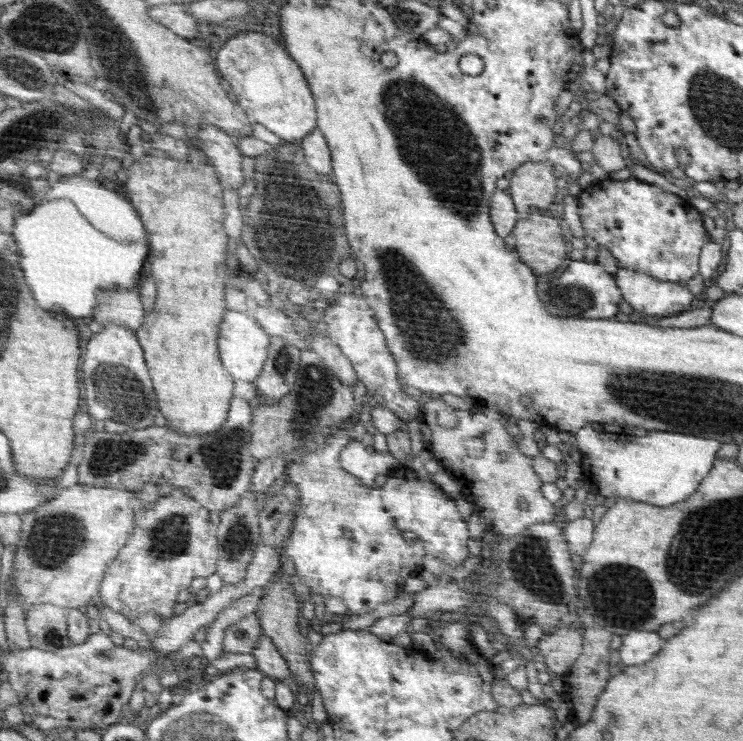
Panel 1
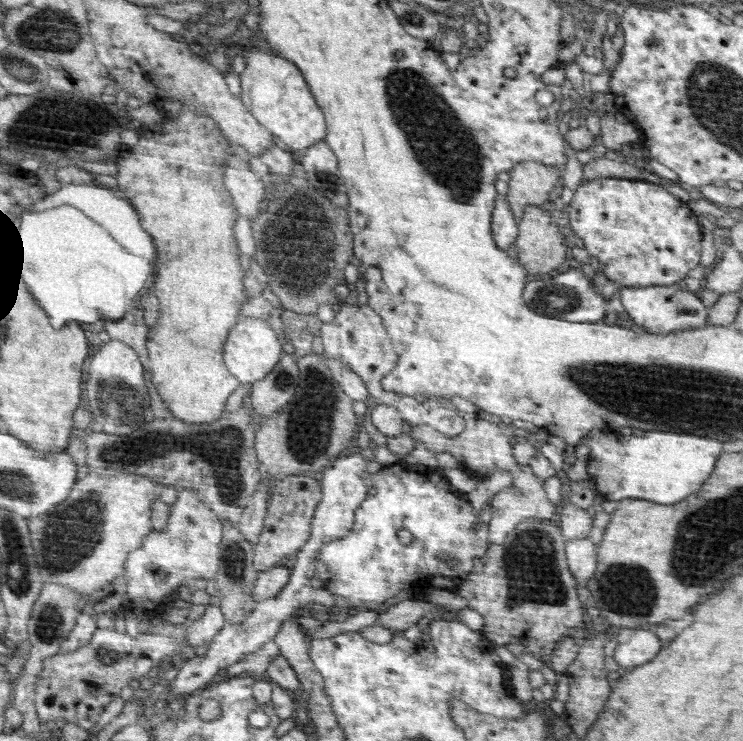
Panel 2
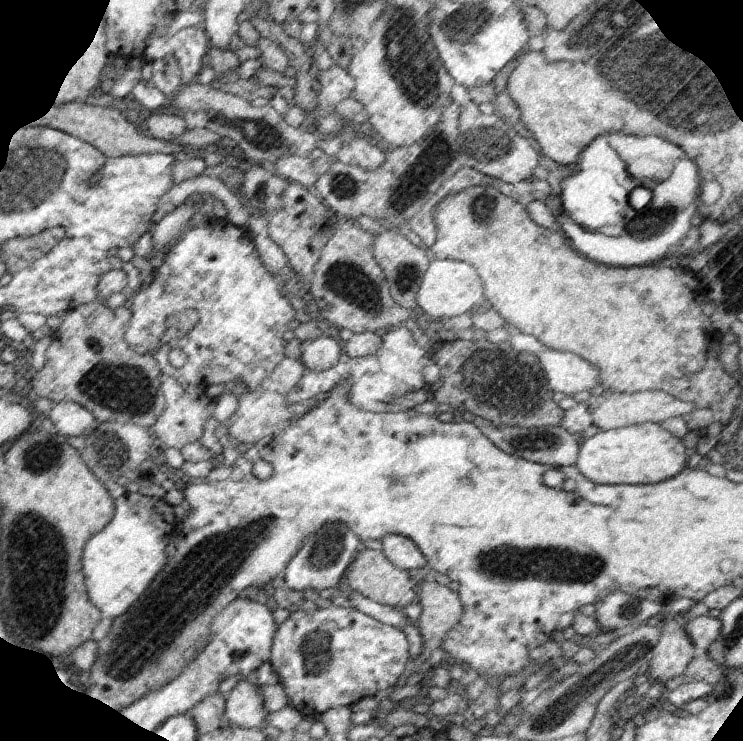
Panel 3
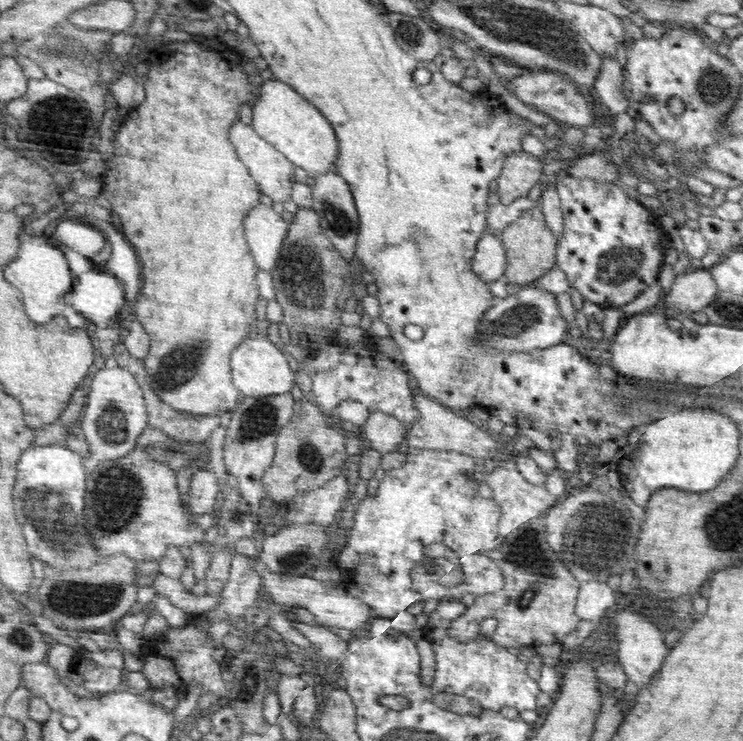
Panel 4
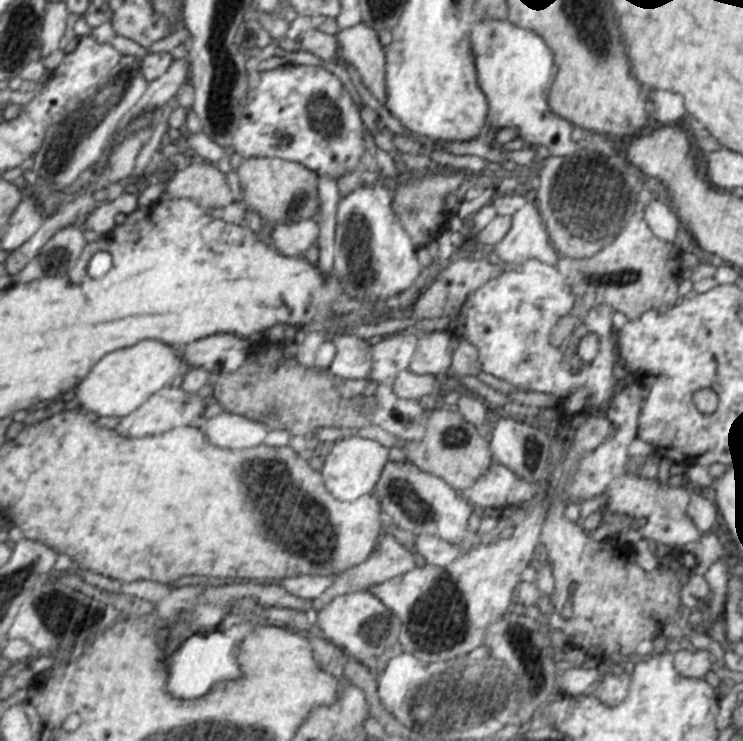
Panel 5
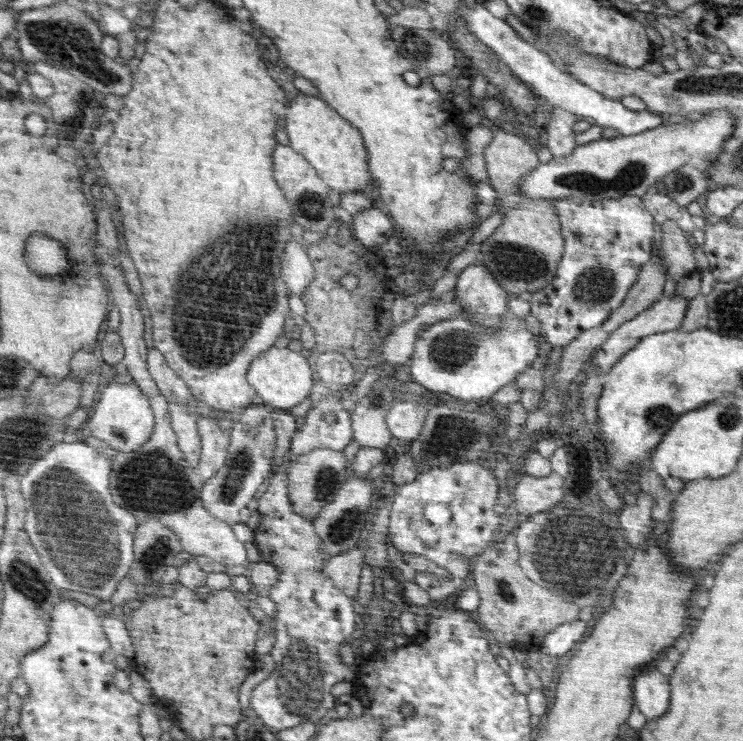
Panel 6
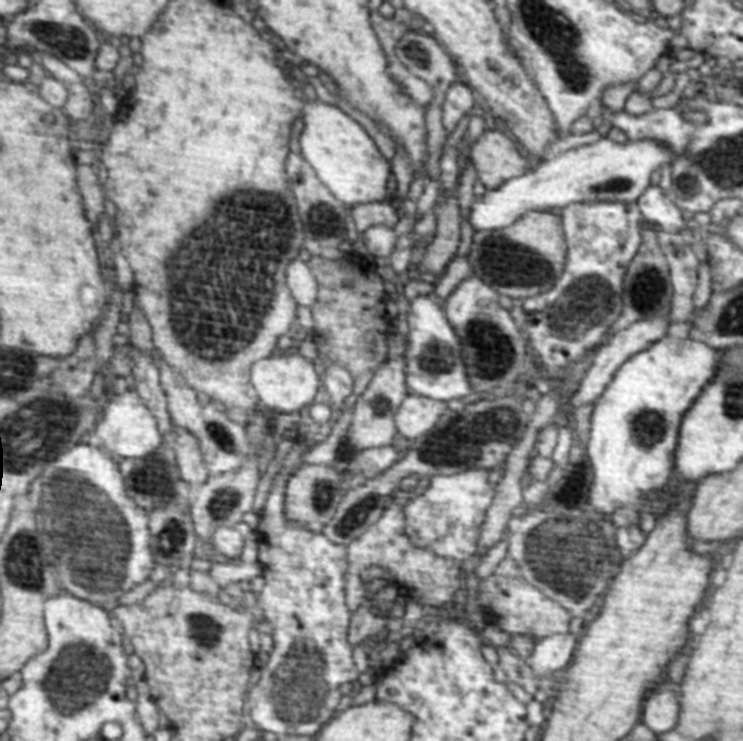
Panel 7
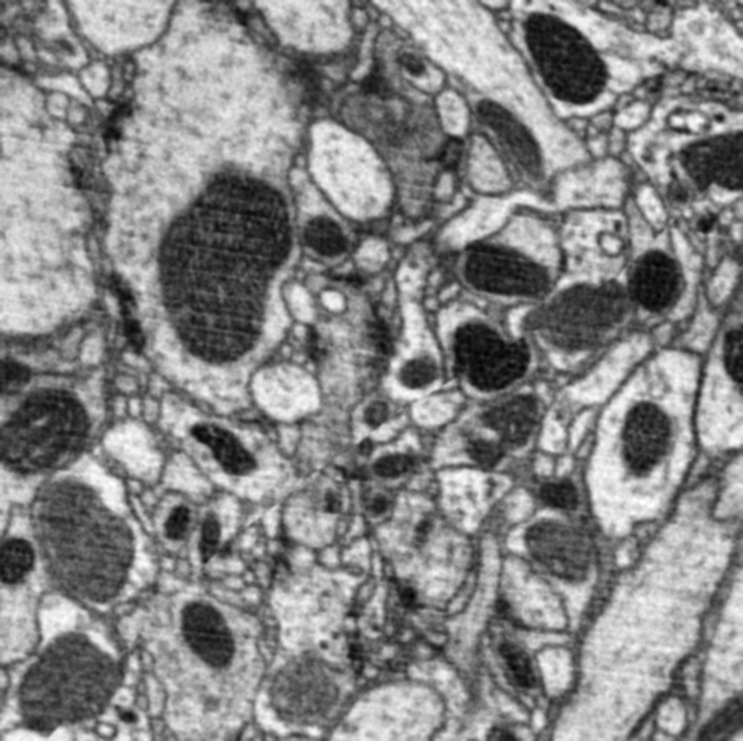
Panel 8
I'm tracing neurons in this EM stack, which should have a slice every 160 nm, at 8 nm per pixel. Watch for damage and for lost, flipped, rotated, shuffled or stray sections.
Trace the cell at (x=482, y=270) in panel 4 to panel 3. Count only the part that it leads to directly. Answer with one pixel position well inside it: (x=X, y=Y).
(x=400, y=551)

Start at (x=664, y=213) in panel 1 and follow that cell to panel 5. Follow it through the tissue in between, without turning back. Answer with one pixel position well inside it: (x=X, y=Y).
(x=296, y=111)

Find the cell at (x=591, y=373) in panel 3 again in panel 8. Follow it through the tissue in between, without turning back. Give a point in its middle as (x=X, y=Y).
(x=303, y=303)

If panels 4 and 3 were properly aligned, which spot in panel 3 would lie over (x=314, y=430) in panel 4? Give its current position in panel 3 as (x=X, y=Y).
(x=357, y=298)

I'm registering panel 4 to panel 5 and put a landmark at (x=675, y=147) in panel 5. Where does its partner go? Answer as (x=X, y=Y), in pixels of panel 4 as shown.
(x=659, y=616)

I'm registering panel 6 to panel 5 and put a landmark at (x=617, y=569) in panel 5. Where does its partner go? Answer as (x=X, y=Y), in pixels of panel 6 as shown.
(x=227, y=651)

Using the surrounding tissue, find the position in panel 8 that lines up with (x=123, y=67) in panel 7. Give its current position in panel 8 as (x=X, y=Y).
(x=116, y=72)

